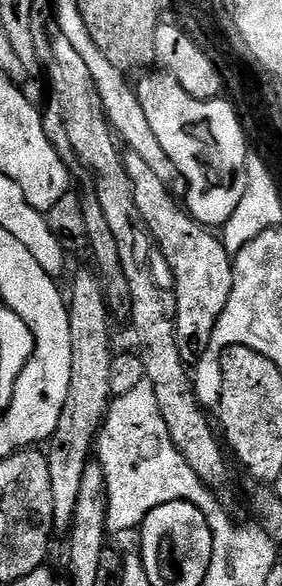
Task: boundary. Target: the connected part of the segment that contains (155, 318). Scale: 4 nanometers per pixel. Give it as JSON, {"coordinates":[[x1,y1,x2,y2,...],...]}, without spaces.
{"coordinates":[[52,32,51,41,54,62,45,69,45,75,51,80,49,93,61,107,66,134,69,135,76,159,92,177,97,189,97,200,101,203,114,238,117,239,121,268,129,285,129,299,132,300,129,325,135,328,134,348,144,364,145,379,153,387,153,395,157,395,161,419,165,419,165,427,169,429,177,451,207,484,208,489,219,491,227,481,227,461,223,458,225,449,213,425,211,430,211,425,207,422,208,414,195,397,195,387,189,376,188,366,181,359,175,334,175,295,168,286,166,289,159,285,155,278,157,246,145,219,141,219,141,211,137,211,135,206,135,189,127,175,124,154,119,154,120,146,117,144,116,134,103,113,101,95,97,91,97,83,93,83,93,75,89,75,89,66,85,64,85,59,81,59,81,54,69,43,69,39,65,39,63,33]]}

